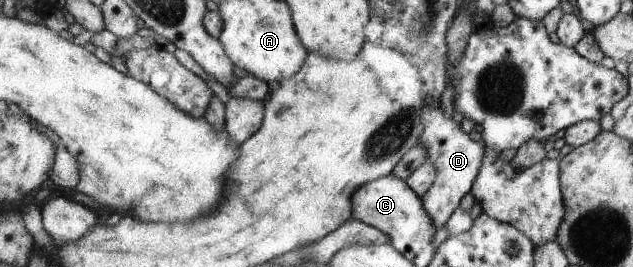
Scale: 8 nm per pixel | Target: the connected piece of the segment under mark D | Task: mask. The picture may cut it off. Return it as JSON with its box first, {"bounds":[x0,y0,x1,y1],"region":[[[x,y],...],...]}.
{"bounds":[419,97,485,229],"region":[[[441,97],[433,107],[426,104],[422,108],[421,118],[425,123],[425,130],[419,143],[426,148],[427,161],[432,162],[438,170],[436,182],[421,198],[434,225],[440,229],[459,208],[462,197],[473,190],[482,162],[485,161],[485,145],[474,141],[464,132],[461,124],[456,123],[452,116],[446,115],[445,109],[441,106]]]}

